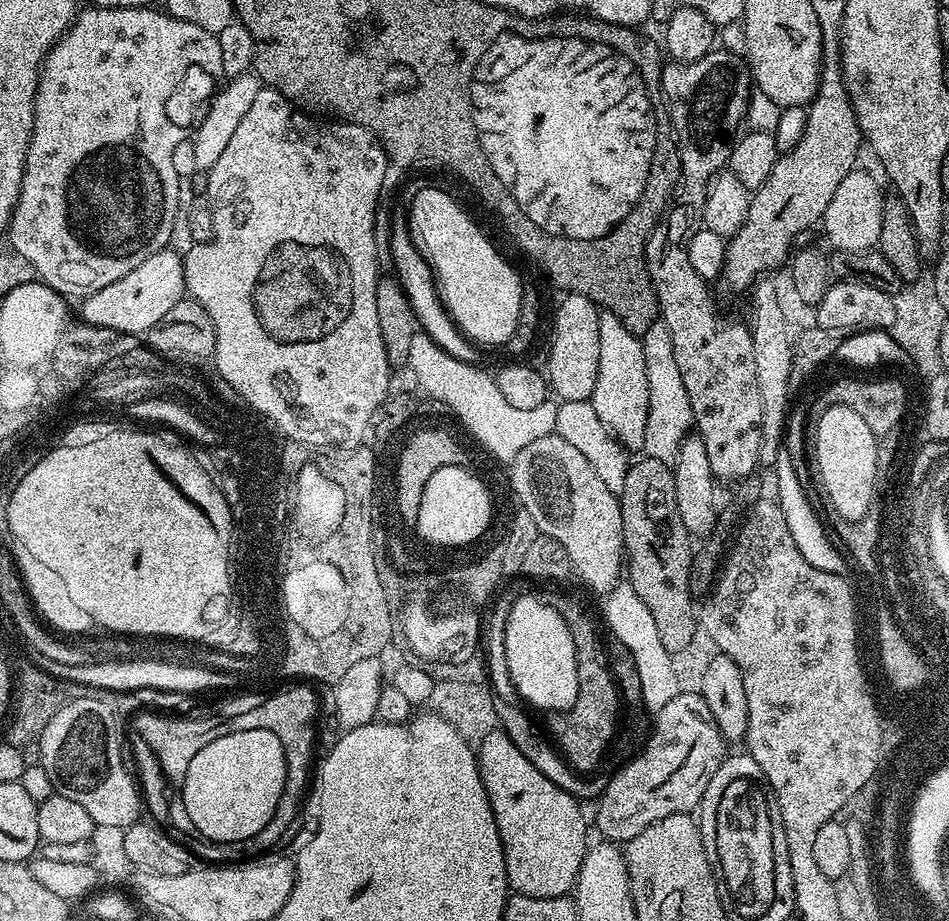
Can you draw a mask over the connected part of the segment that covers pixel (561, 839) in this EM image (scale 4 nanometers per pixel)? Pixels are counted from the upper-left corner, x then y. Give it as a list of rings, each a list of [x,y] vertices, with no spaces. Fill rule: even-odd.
[[[493,730],[479,741],[478,763],[504,847],[509,889],[534,898],[568,896],[589,843],[590,828],[583,820],[581,801],[550,782],[501,730]]]

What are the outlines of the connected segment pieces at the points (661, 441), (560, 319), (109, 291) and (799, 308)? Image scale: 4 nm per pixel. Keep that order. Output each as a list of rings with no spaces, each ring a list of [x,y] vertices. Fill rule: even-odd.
[[[656,319],[642,337],[645,360],[646,382],[649,388],[648,413],[646,414],[644,456],[663,462],[675,461],[680,443],[693,431],[692,407],[682,386],[682,374],[674,359],[674,342],[670,342],[670,330],[664,321]]]
[[[564,294],[559,297],[556,317],[552,320],[552,345],[548,348],[546,384],[557,401],[591,401],[598,377],[599,318],[601,309],[582,294]]]
[[[171,247],[163,248],[161,252],[150,254],[130,274],[118,278],[118,282],[110,282],[93,296],[83,297],[84,304],[78,308],[79,319],[86,324],[93,324],[99,328],[109,328],[119,332],[146,334],[150,326],[162,322],[162,318],[172,307],[185,299],[184,261]]]
[[[777,270],[765,273],[753,285],[754,314],[750,319],[752,345],[754,346],[754,370],[757,379],[758,394],[761,395],[761,445],[759,447],[759,465],[768,468],[775,467],[777,452],[783,447],[784,430],[786,431],[788,411],[785,404],[766,404],[766,394],[774,398],[774,402],[785,402],[790,397],[792,385],[790,375],[792,357],[791,336],[808,328],[815,328],[817,322],[816,309],[811,304],[805,304],[794,287],[791,271]]]

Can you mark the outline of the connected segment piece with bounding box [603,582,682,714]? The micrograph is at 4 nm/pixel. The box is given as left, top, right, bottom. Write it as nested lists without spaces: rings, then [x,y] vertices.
[[[618,582],[606,593],[603,600],[604,620],[612,631],[611,635],[628,648],[628,653],[634,658],[638,668],[644,708],[652,714],[660,712],[662,706],[666,706],[666,702],[670,702],[670,698],[674,698],[682,690],[680,676],[672,665],[673,653],[668,652],[662,642],[658,642],[658,628],[654,626],[654,616],[650,614],[650,610],[646,610],[646,604],[638,598],[638,594],[634,594],[631,584]]]

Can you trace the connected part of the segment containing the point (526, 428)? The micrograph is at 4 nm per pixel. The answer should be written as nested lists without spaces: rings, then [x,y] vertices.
[[[459,360],[454,366],[454,372],[450,372],[450,402],[460,412],[460,416],[476,436],[480,438],[492,451],[502,457],[514,458],[522,446],[528,446],[537,438],[551,436],[556,430],[556,404],[545,402],[534,406],[530,410],[518,410],[518,406],[510,406],[502,398],[501,391],[496,386],[496,381],[491,375],[487,376],[480,368],[475,368],[475,363],[467,360]]]

